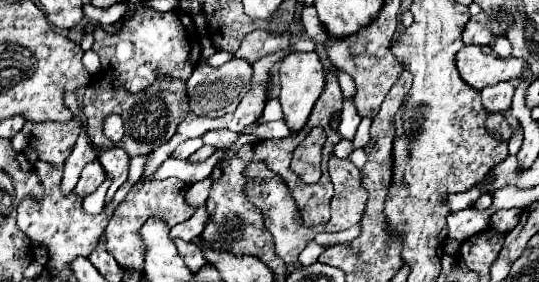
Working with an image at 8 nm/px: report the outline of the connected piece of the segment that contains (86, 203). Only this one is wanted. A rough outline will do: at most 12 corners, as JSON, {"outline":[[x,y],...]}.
{"outline":[[105,181],[83,199],[83,209],[95,215],[105,207],[111,181]]}

